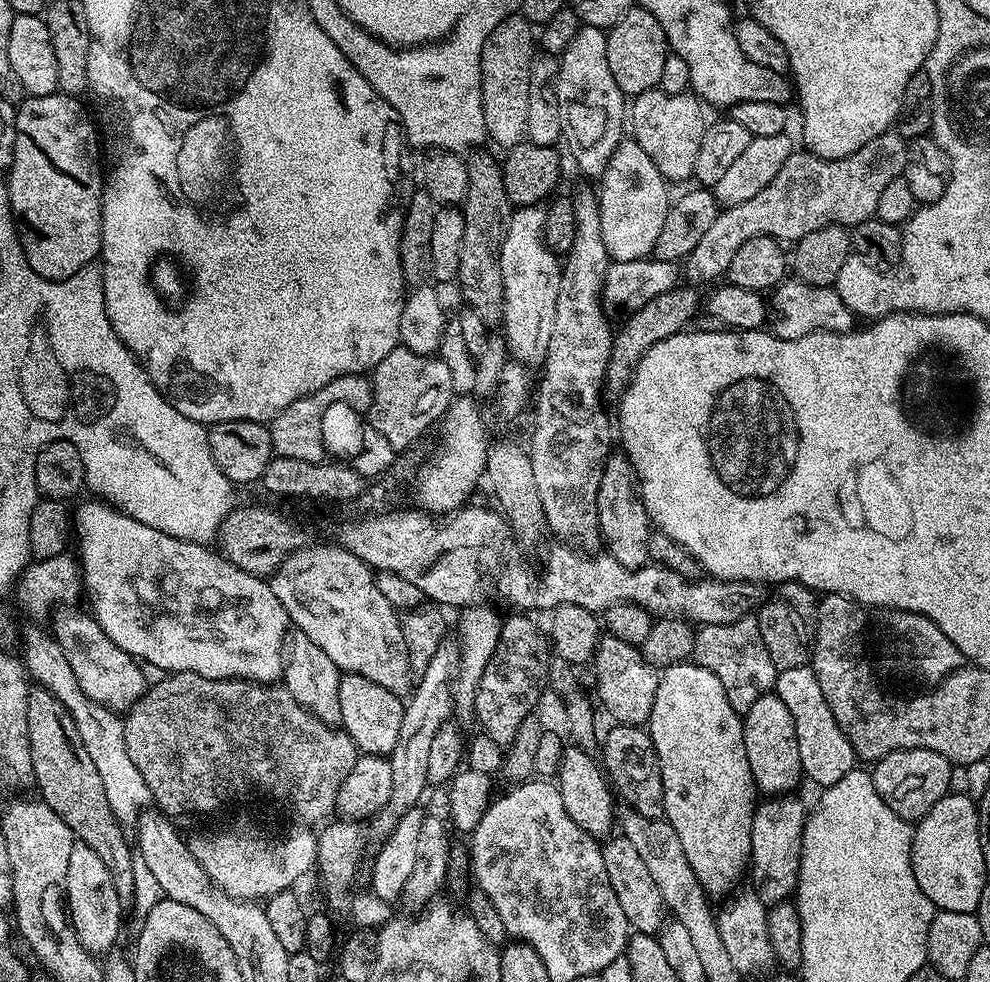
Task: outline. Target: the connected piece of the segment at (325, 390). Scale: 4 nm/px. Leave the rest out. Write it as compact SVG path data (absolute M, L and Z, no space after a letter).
M367 375L343 376L334 378L322 386L322 390L314 390L286 406L270 422L272 433L272 451L277 456L299 458L301 462L325 462L326 453L322 442L322 414L326 414L326 406L334 406L334 402L342 402L342 406L350 406L350 410L361 414L367 413L372 401L372 381Z

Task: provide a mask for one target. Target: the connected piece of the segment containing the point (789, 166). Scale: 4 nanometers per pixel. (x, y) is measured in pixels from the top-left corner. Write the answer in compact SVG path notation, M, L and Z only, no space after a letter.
M896 130L883 132L854 154L837 160L824 160L807 150L793 151L792 156L786 158L786 166L778 170L778 178L774 178L766 190L754 194L750 202L723 209L716 215L714 226L706 230L702 242L688 255L683 275L689 276L692 282L719 281L727 273L730 258L738 254L738 246L750 242L750 238L769 236L772 240L795 242L822 226L855 226L873 219L882 190L894 179L903 177L907 153L905 137Z

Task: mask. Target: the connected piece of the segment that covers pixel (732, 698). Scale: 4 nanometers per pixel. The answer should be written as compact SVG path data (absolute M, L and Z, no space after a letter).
M755 615L725 624L705 624L697 627L695 634L691 659L722 682L722 690L726 690L726 698L736 712L748 712L758 698L775 689L778 670L774 666L774 658L770 658L770 650L766 650L766 642L762 642L760 621Z

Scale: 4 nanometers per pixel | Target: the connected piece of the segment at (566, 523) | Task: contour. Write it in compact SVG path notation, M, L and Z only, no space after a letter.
M588 190L580 191L577 196L573 197L573 204L575 206L575 238L574 245L571 250L568 251L564 257L561 265L561 273L559 280L558 290L558 302L555 304L554 312L554 327L550 333L549 349L546 350L546 358L542 365L542 376L540 378L540 384L538 386L538 392L534 394L534 424L532 426L532 436L530 438L530 446L528 445L529 460L531 462L531 470L534 473L534 482L538 491L538 498L541 499L543 516L547 529L550 529L562 540L575 540L579 545L586 548L595 543L599 543L599 524L597 522L597 498L598 498L598 485L601 482L601 476L604 473L604 462L608 458L611 449L610 442L614 440L614 428L610 426L610 418L604 412L604 408L600 402L600 396L602 397L602 387L604 382L605 370L610 358L610 350L613 348L614 330L612 325L610 326L604 312L606 313L601 296L603 295L603 280L608 270L610 259L606 246L602 242L602 234L600 232L600 216L598 201L595 193Z

